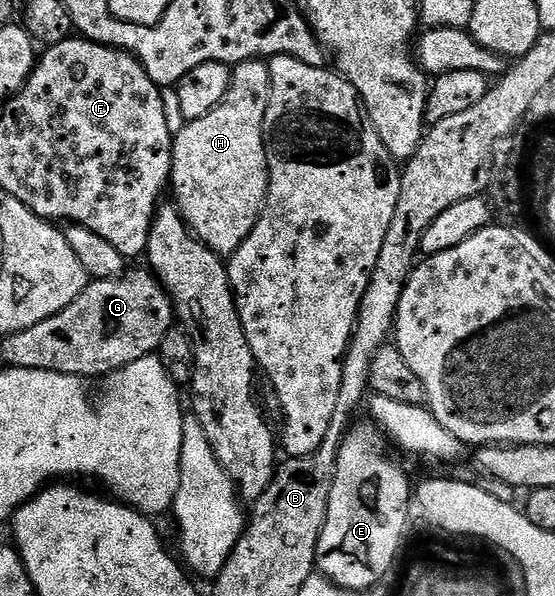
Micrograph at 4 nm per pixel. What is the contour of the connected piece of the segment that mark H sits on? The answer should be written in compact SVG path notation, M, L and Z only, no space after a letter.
M267 61L240 62L232 67L232 83L222 104L202 120L185 122L172 139L174 205L193 234L221 256L231 256L254 232L268 201L264 117L271 91Z

